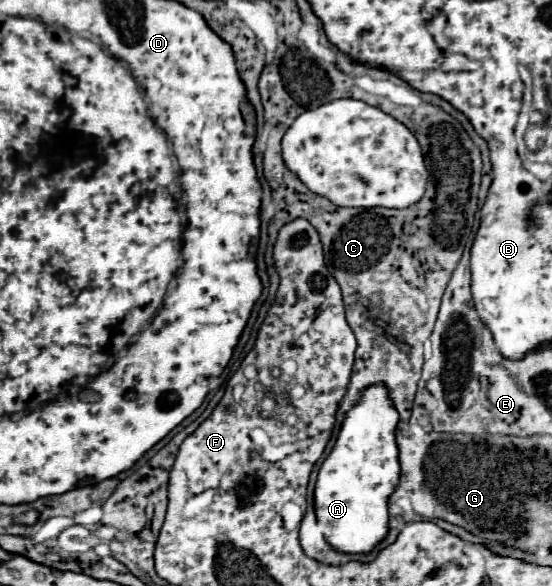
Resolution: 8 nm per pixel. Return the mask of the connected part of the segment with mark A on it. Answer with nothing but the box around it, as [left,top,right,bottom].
[315,386,399,552]

